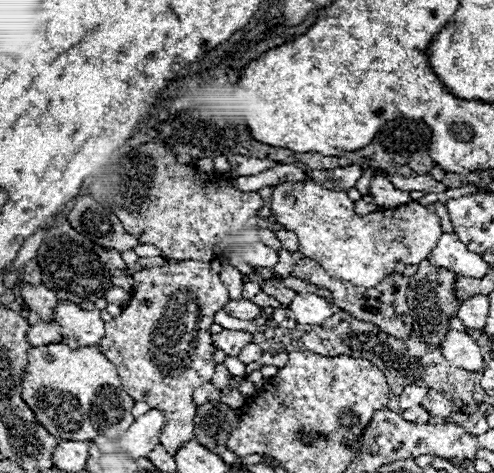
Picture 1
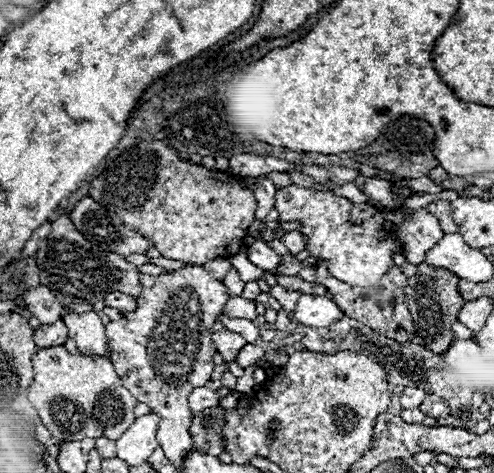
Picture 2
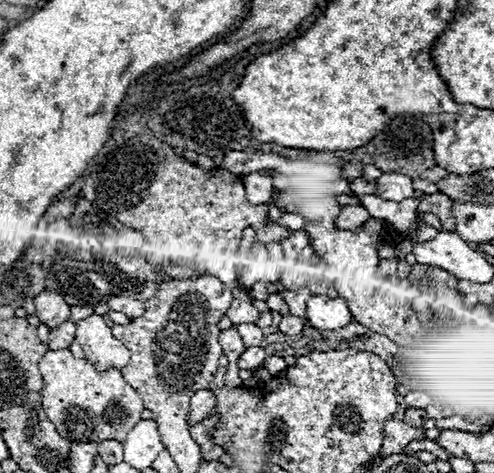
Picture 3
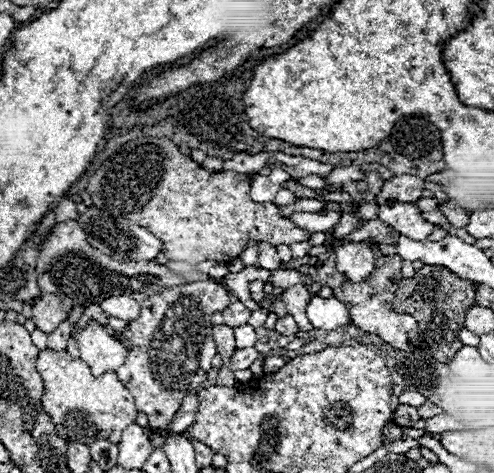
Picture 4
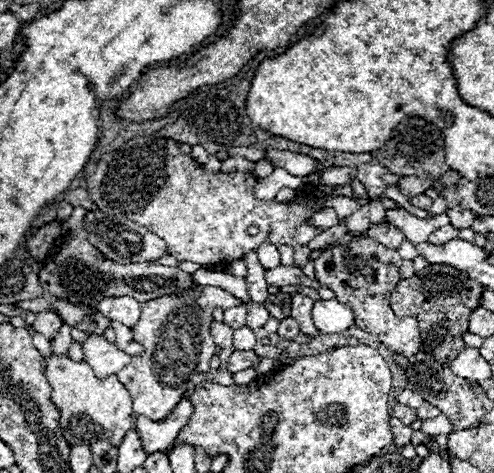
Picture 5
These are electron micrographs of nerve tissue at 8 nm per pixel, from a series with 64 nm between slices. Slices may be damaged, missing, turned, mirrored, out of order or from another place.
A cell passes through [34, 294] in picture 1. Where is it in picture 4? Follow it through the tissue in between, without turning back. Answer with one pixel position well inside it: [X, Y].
[48, 313]

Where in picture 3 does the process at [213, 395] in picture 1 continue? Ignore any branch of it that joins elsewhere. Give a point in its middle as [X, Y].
[201, 403]

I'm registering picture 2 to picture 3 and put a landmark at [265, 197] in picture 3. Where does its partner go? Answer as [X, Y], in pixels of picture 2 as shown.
[270, 198]

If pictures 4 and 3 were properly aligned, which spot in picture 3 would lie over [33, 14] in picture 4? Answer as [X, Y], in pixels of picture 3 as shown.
[28, 13]

